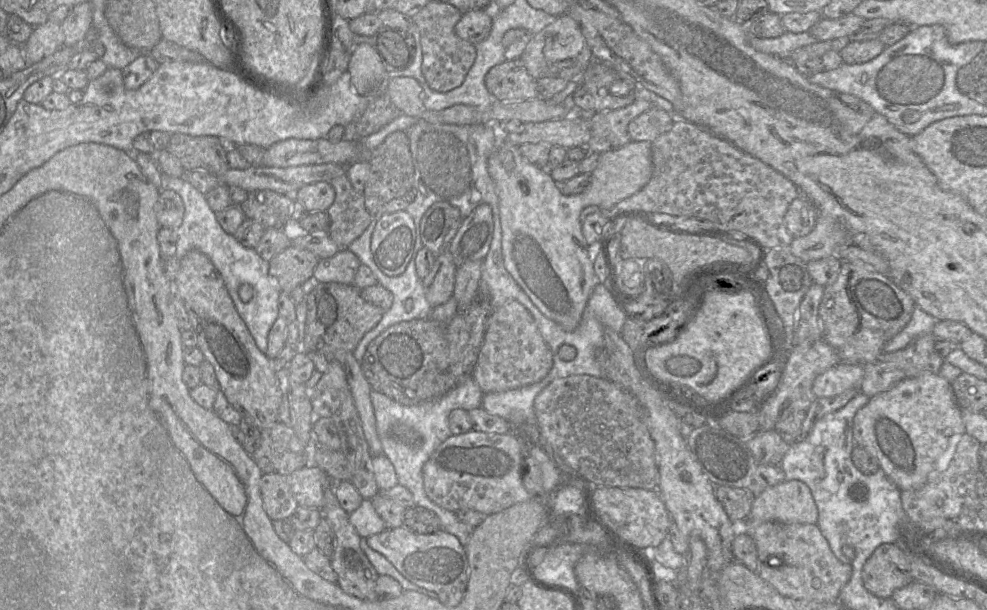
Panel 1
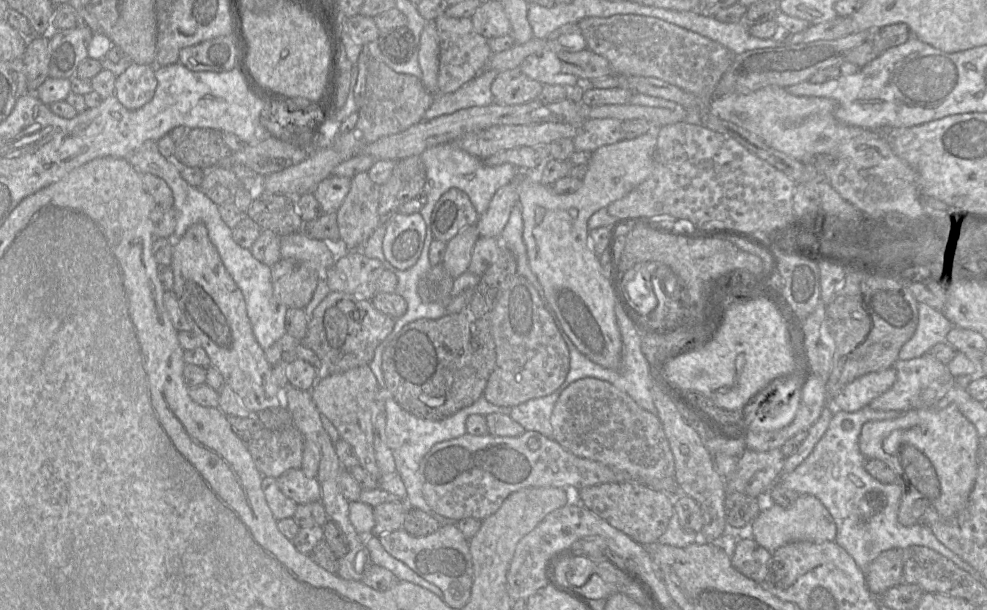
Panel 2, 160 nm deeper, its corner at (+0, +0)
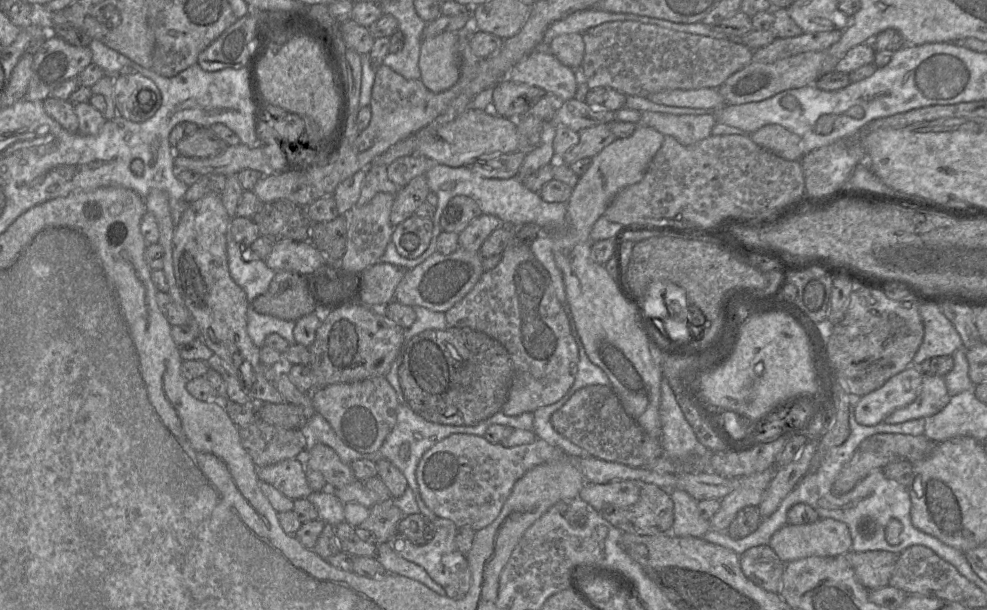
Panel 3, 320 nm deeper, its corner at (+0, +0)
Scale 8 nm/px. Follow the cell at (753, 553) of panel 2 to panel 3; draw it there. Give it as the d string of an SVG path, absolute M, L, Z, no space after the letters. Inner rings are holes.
M768 544L752 547L740 555L744 575L759 587L773 593L779 594L785 565Z

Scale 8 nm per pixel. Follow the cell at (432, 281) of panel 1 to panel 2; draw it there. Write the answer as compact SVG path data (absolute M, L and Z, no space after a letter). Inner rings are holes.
M473 224L462 229L447 242L441 264L454 279L468 270L473 247L479 238L477 226Z

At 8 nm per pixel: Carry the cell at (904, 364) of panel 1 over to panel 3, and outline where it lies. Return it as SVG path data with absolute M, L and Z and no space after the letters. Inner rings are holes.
M923 375L921 390L917 398L909 405L893 411L883 422L898 424L930 417L944 409L950 398L942 376Z

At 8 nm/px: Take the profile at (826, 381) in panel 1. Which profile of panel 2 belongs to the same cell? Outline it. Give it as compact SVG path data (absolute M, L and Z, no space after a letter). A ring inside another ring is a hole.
M894 367L867 373L848 383L837 396L829 399L827 405L834 406L836 410L857 411L889 390L895 380Z

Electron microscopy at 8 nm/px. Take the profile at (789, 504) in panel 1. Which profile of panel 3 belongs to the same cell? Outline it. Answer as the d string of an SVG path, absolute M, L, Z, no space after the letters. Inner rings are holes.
M820 518L809 524L791 525L787 523L772 535L768 545L784 563L788 563L811 556L843 556L852 551L852 537L849 527L845 523L832 518Z

